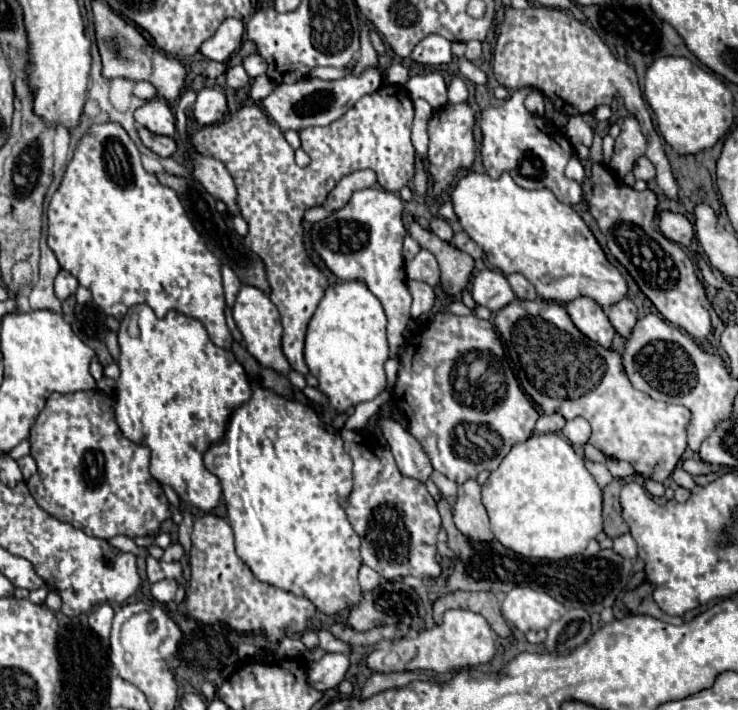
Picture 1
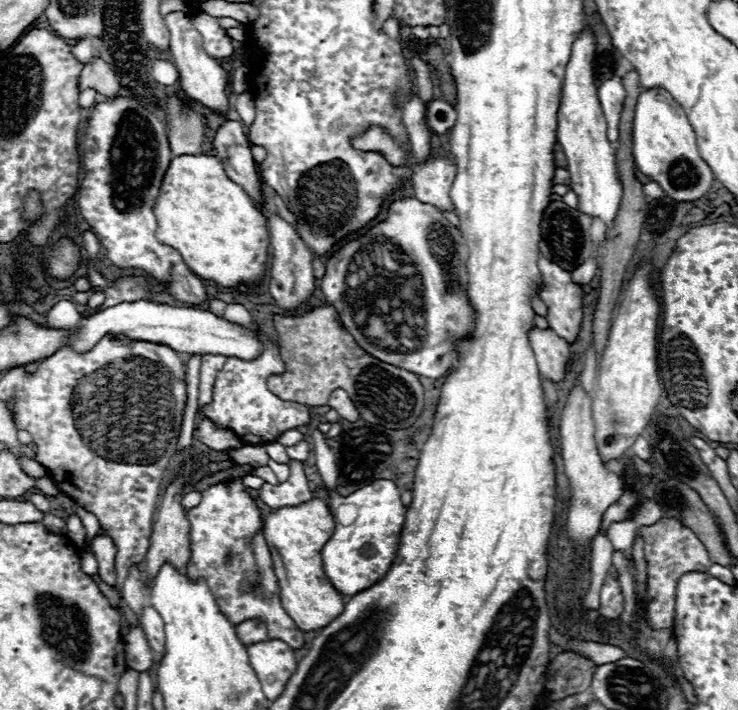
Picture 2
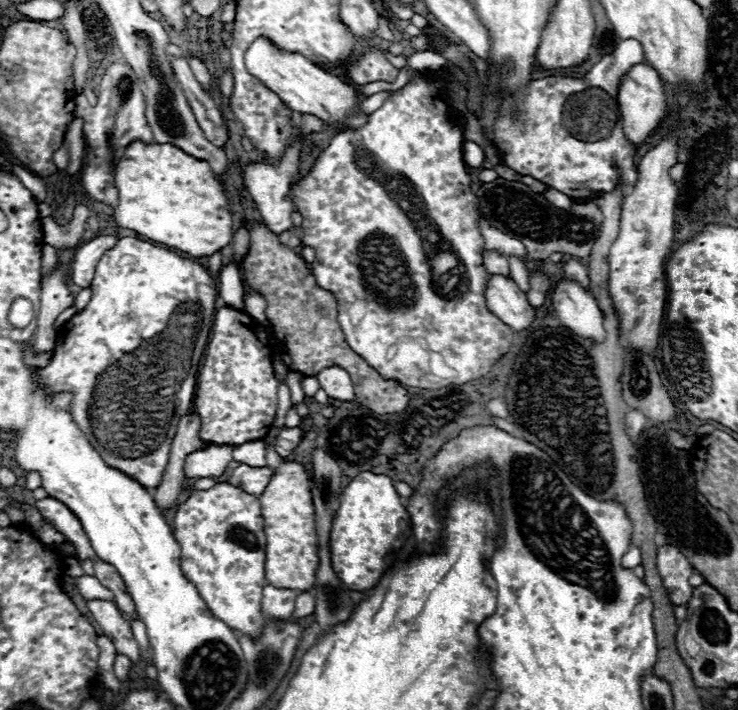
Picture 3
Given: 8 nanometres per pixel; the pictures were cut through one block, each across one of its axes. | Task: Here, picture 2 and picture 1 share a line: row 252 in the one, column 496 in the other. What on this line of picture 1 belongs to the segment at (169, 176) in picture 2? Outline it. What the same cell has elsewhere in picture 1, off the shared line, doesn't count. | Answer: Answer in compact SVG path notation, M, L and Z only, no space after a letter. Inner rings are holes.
M468 172L452 188L452 204L454 204L454 212L460 218L462 228L476 244L482 246L484 254L488 256L488 262L494 268L502 270L504 274L520 272L522 276L526 276L534 284L538 296L542 296L544 300L568 304L574 298L588 296L596 300L596 304L600 304L604 310L608 310L610 306L618 304L622 298L628 296L626 278L616 266L610 264L598 240L586 226L586 222L578 216L578 212L572 206L558 202L548 188L524 190L508 174L502 174L500 178L494 180L488 174Z

